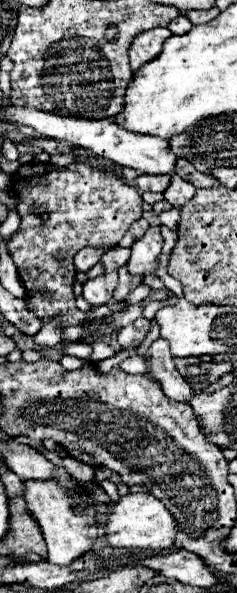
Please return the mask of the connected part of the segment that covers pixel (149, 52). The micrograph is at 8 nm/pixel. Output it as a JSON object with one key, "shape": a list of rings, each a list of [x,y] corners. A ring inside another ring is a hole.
{"shape":[[[152,28],[146,32],[140,32],[134,42],[130,44],[128,56],[130,56],[130,66],[134,70],[140,68],[140,64],[150,62],[152,58],[156,58],[156,54],[160,54],[164,40],[170,36],[172,32],[168,28]]]}

